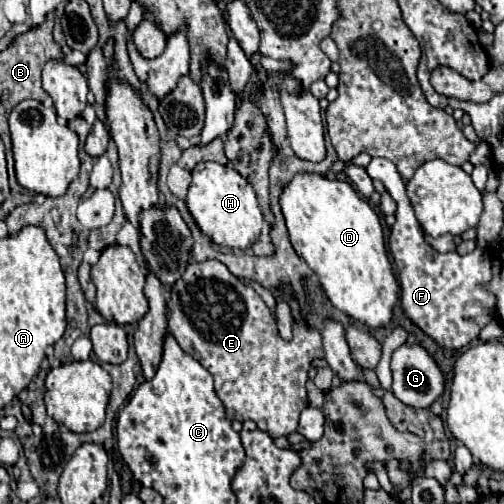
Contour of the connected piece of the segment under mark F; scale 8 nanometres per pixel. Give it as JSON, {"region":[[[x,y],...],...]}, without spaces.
{"region":[[[373,158],[367,166],[367,174],[385,184],[385,190],[393,196],[397,205],[389,248],[399,272],[403,314],[443,348],[459,350],[471,344],[479,338],[481,328],[495,318],[495,296],[487,290],[487,282],[491,282],[491,260],[487,250],[475,248],[471,254],[463,256],[457,252],[441,254],[433,250],[425,242],[425,232],[413,214],[405,182],[399,176],[397,166],[387,158]]]}

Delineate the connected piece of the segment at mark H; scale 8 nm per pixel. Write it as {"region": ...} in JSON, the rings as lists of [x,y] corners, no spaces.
{"region":[[[201,162],[193,168],[191,174],[193,180],[185,202],[201,232],[207,234],[217,246],[231,250],[247,250],[265,226],[265,218],[251,184],[231,164],[223,166],[217,162]]]}

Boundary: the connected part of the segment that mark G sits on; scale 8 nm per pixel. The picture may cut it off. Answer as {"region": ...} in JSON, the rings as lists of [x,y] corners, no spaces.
{"region":[[[419,344],[413,346],[399,346],[391,356],[391,372],[393,372],[393,394],[397,400],[401,400],[407,406],[413,408],[429,408],[445,390],[445,380],[439,370],[439,366],[433,362],[433,358],[423,350]]]}

